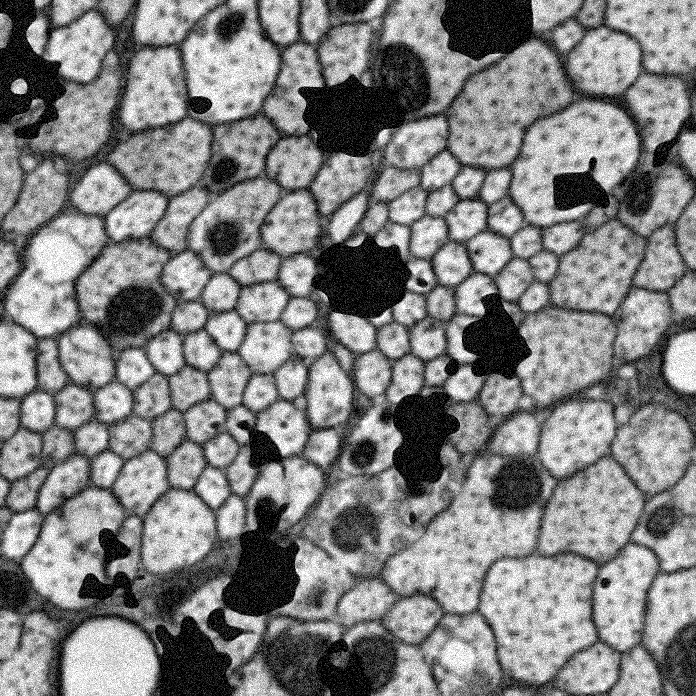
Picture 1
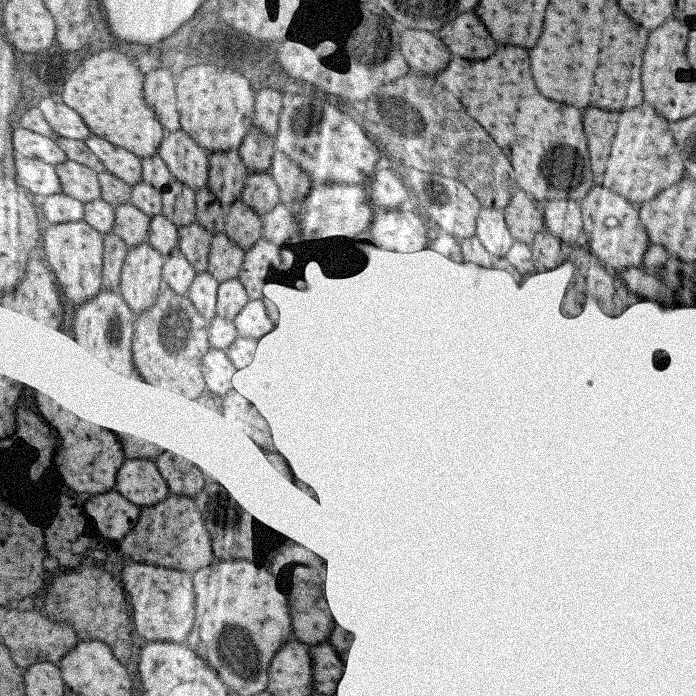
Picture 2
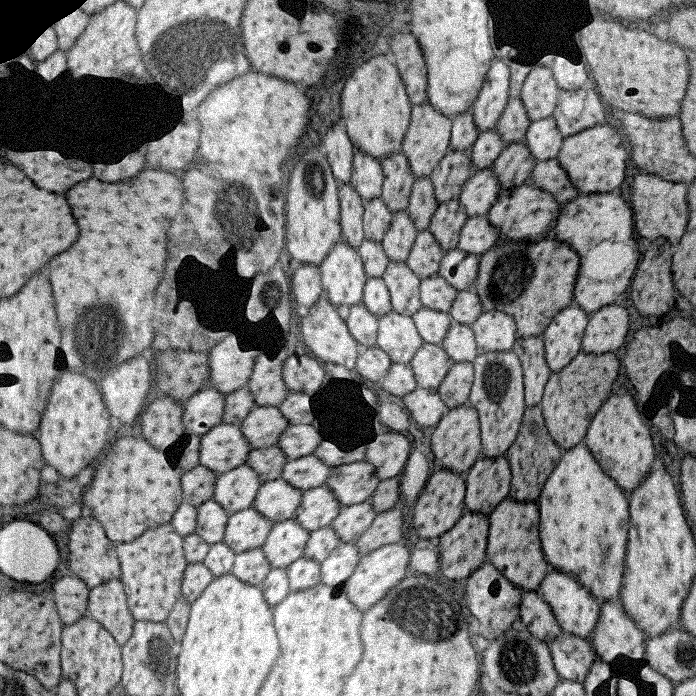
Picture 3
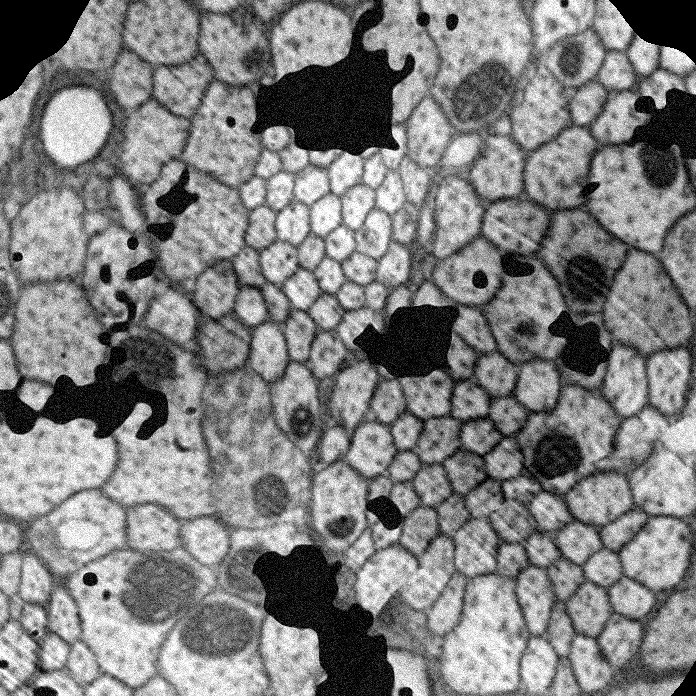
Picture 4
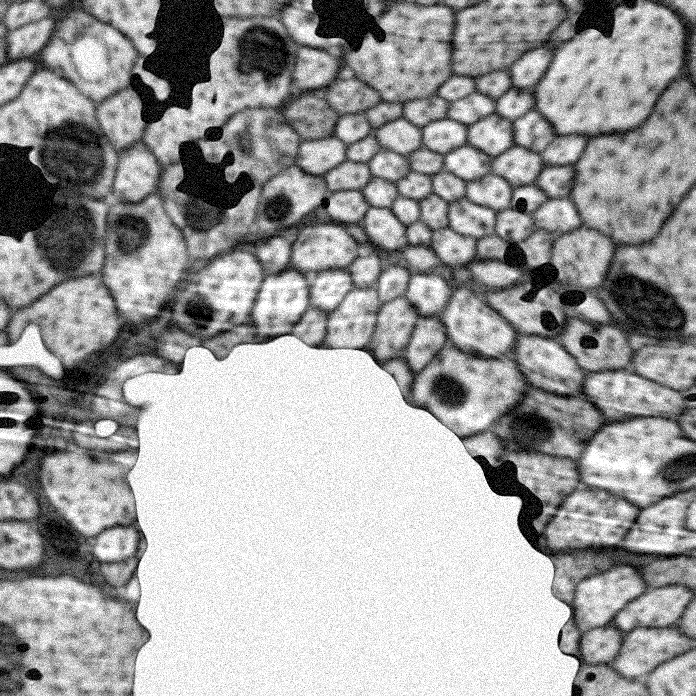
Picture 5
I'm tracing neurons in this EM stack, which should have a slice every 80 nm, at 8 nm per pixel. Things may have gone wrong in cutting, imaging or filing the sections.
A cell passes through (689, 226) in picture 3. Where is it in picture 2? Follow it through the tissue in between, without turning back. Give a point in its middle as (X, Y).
(0, 565)

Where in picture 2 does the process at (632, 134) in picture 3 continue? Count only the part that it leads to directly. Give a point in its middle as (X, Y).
(35, 308)

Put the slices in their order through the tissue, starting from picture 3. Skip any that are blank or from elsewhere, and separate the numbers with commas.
3, 1, 5, 4, 2

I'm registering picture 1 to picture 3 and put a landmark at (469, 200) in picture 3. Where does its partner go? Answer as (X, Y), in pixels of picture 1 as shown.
(125, 404)

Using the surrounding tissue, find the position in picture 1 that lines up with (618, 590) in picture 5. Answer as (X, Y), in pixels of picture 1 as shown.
(92, 28)

